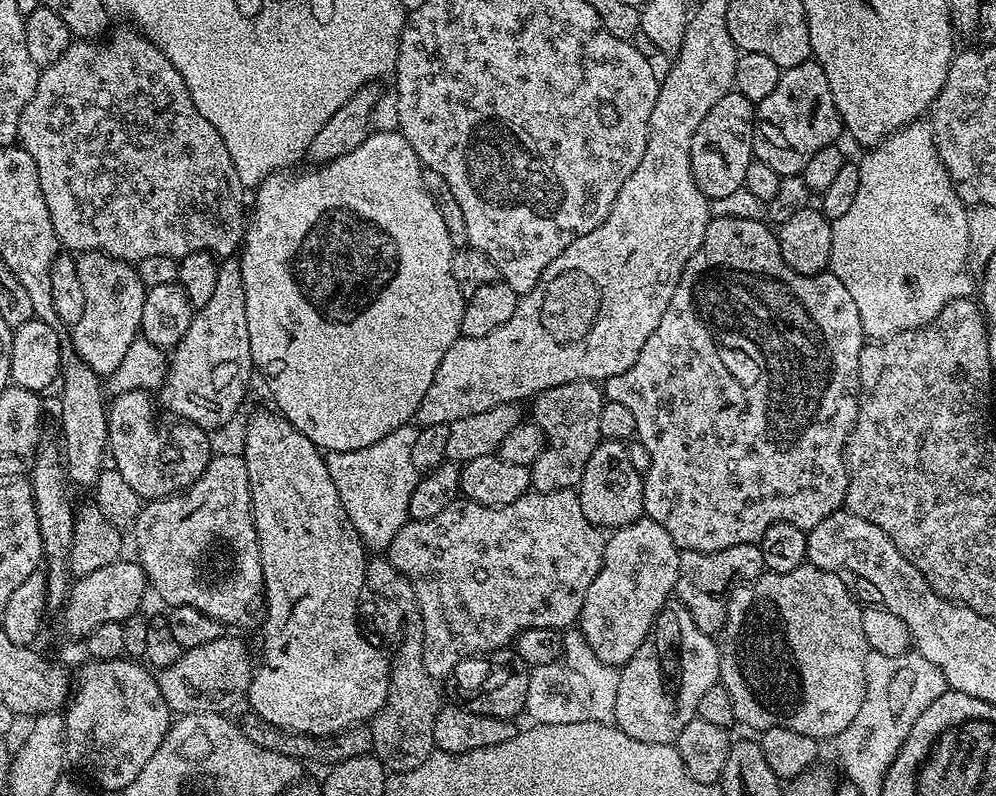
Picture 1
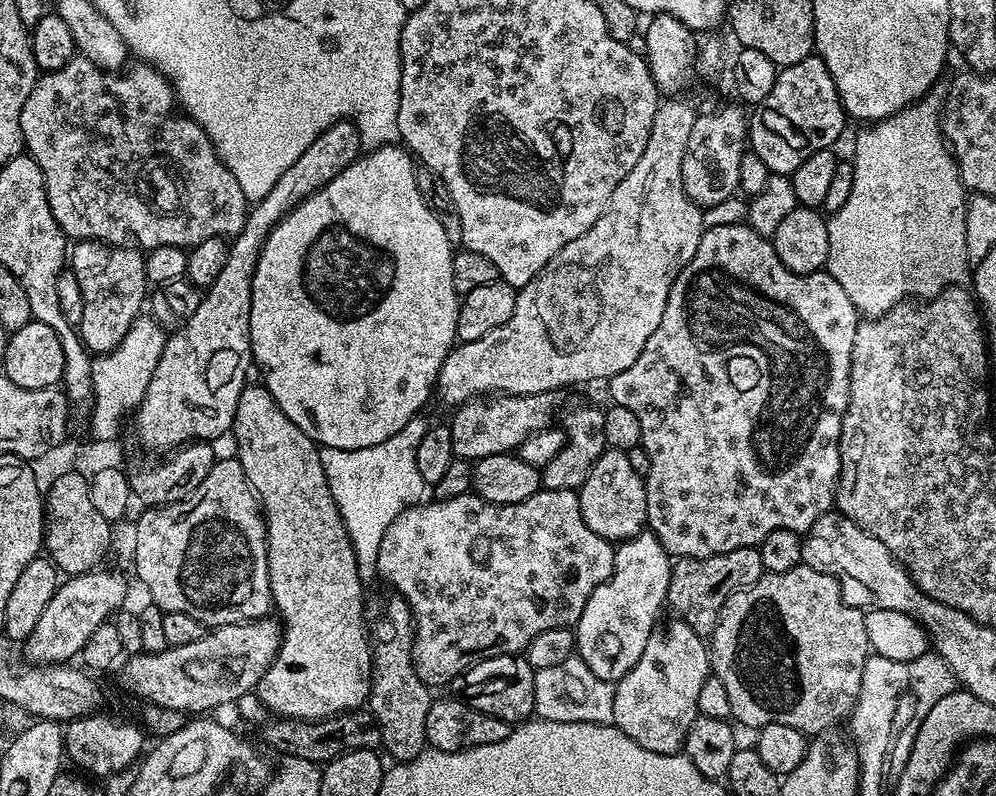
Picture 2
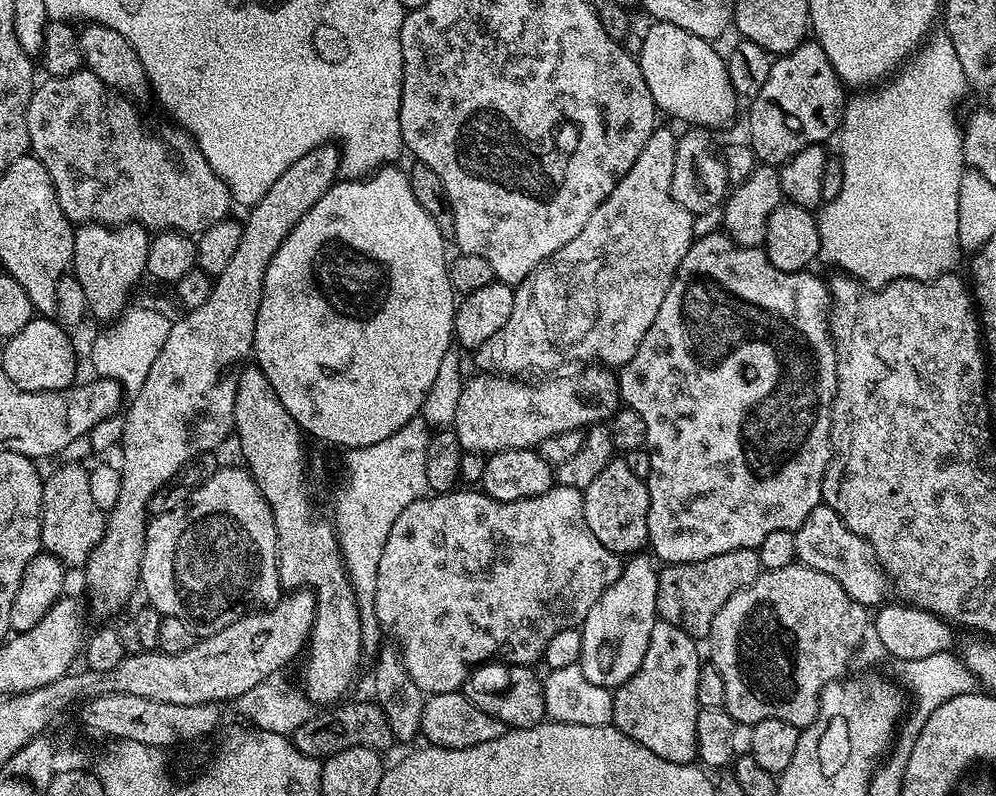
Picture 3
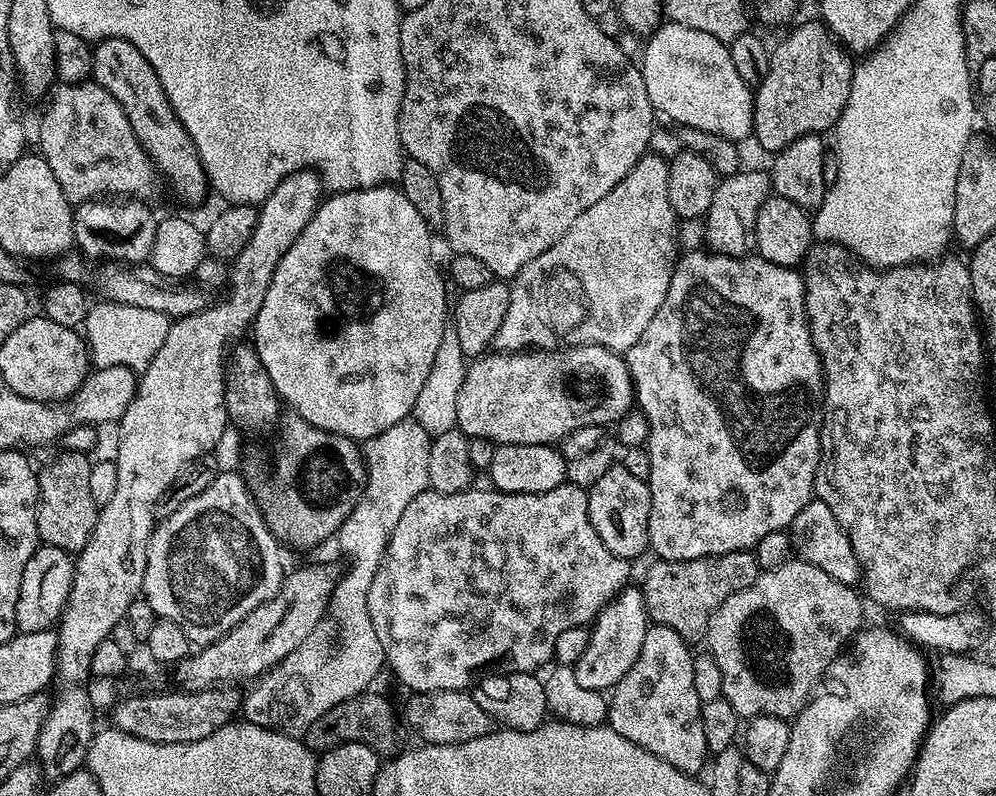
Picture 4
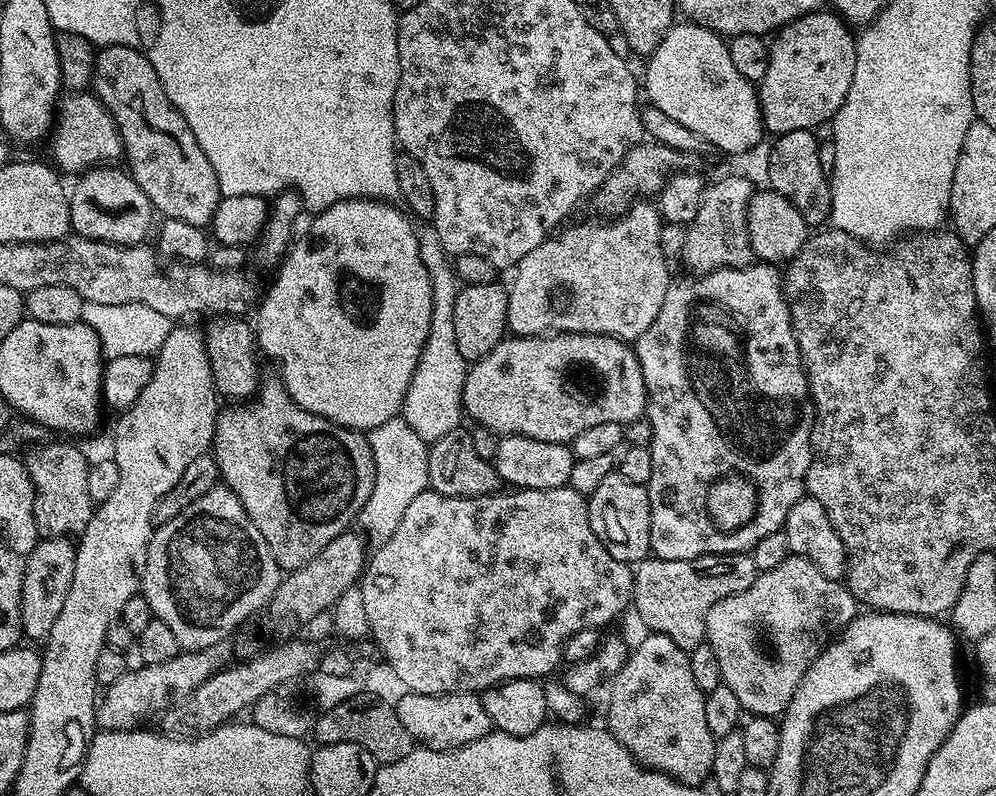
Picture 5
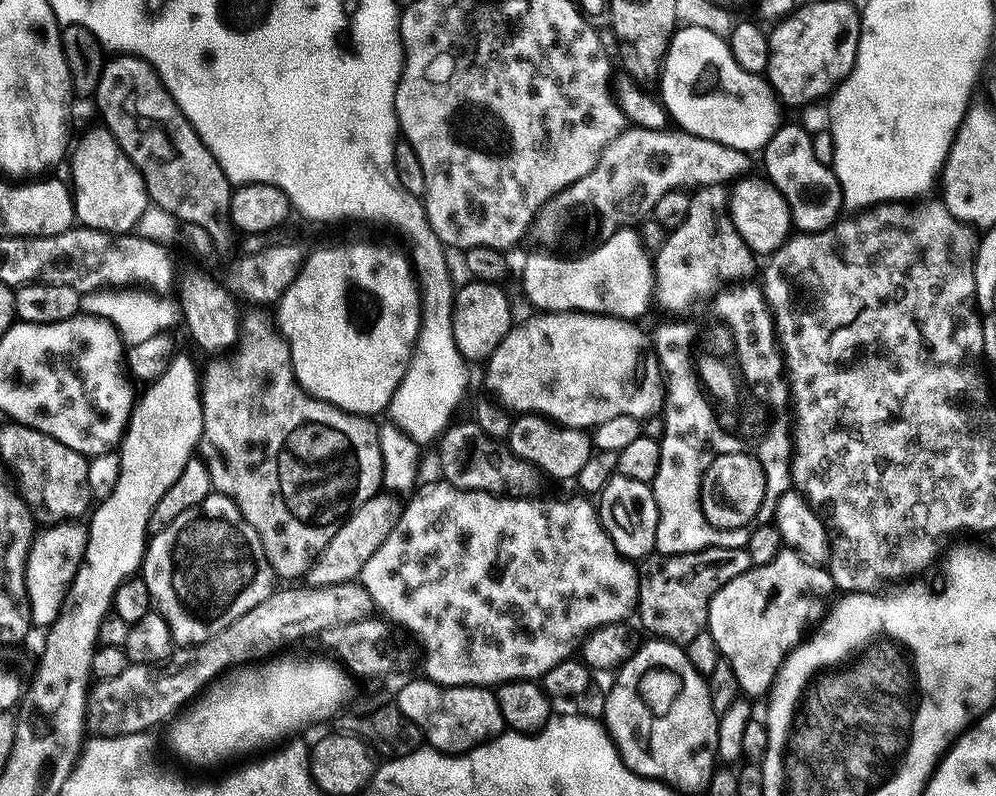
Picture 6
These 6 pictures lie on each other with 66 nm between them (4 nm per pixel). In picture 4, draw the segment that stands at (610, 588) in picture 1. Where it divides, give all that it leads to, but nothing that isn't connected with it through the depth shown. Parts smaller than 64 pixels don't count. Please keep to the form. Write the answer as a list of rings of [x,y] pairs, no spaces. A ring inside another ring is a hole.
[[[629,586],[619,592],[599,614],[591,625],[590,644],[586,646],[586,654],[578,658],[576,677],[586,690],[603,693],[611,690],[617,682],[627,674],[630,666],[638,662],[638,650],[642,650],[642,638],[646,638],[646,630],[650,627],[643,591],[639,587]]]

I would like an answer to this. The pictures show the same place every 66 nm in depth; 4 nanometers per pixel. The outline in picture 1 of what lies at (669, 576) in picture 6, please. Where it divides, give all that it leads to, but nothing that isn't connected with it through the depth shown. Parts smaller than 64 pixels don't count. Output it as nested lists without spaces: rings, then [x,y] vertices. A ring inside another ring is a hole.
[[[759,543],[726,546],[726,550],[717,552],[681,551],[674,596],[680,599],[677,600],[679,607],[686,609],[690,618],[694,618],[694,626],[698,626],[702,634],[716,638],[724,631],[728,602],[733,592],[741,586],[751,585],[765,571]]]

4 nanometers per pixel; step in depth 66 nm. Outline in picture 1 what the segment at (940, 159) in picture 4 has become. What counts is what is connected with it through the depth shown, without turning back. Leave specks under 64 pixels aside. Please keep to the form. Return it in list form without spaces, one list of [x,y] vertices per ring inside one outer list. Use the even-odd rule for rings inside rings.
[[[923,119],[913,120],[912,123],[904,125],[898,131],[887,136],[879,144],[875,145],[864,156],[864,161],[860,164],[860,177],[856,180],[856,193],[852,196],[852,201],[848,204],[848,209],[832,220],[832,245],[830,246],[830,262],[828,268],[846,286],[846,291],[850,293],[850,298],[854,298],[858,306],[858,314],[862,318],[865,337],[887,338],[896,335],[897,332],[923,328],[925,324],[930,324],[932,319],[946,307],[952,300],[963,300],[971,297],[973,273],[968,270],[968,213],[955,184],[952,183],[950,174],[946,166],[940,161],[940,155],[936,149],[936,143],[932,137],[931,123]]]

